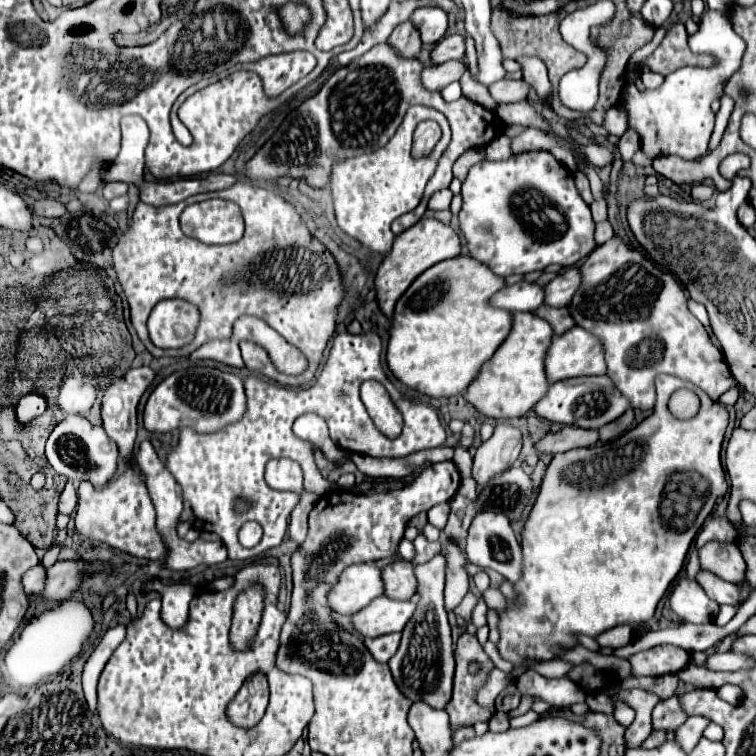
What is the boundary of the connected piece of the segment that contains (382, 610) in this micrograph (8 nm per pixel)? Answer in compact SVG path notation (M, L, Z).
M379 596L361 608L361 612L355 612L351 616L351 624L363 638L377 638L383 634L401 632L413 612L413 602Z

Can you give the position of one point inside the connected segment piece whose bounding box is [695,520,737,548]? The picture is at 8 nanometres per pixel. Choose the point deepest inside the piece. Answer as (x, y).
(717, 531)

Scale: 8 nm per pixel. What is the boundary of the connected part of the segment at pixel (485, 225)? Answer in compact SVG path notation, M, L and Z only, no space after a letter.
M523 152L501 162L479 162L469 170L461 196L463 206L459 212L459 224L467 240L469 254L497 276L527 274L543 270L549 264L561 264L565 268L575 266L575 262L583 260L597 246L591 210L575 188L573 172L559 164L549 152Z

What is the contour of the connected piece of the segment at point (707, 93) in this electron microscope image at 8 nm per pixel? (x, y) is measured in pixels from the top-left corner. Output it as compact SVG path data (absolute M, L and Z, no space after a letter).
M705 10L699 22L699 30L689 36L689 48L697 54L713 56L715 64L709 68L679 68L669 74L665 82L655 90L637 92L637 86L633 82L627 82L623 88L623 98L637 98L635 130L641 138L641 150L649 160L655 160L657 156L679 156L683 160L697 160L709 152L709 138L715 124L711 102L715 96L723 96L723 86L739 70L745 42L741 36L735 34L733 26L729 24L727 12Z

